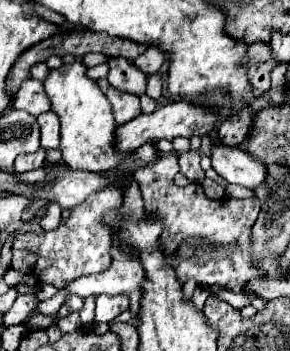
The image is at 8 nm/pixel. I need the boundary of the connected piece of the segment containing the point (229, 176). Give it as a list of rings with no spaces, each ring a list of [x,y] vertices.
[[[213,147],[211,167],[227,179],[227,183],[249,189],[255,189],[265,179],[265,165],[259,165],[251,153],[243,153],[239,147]]]

